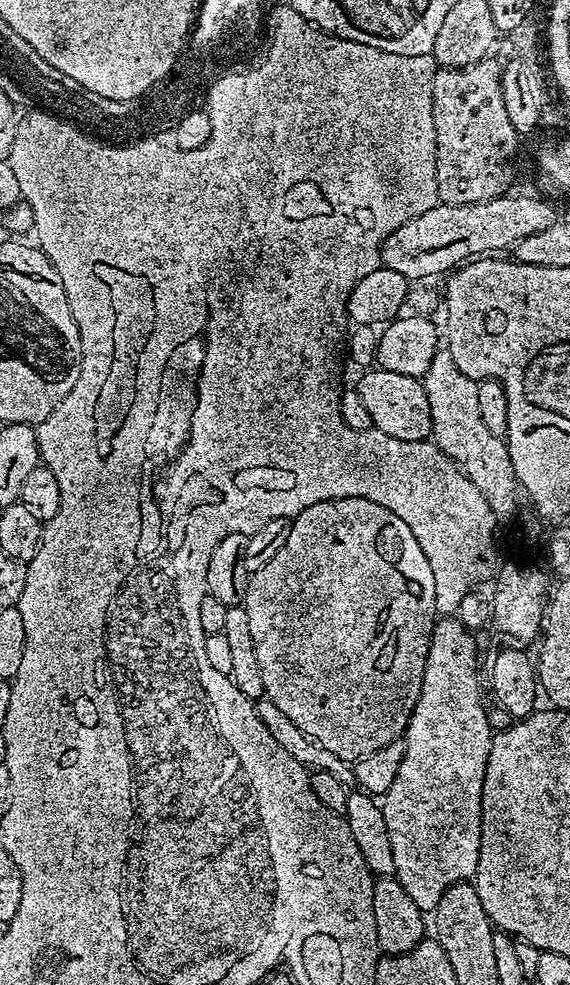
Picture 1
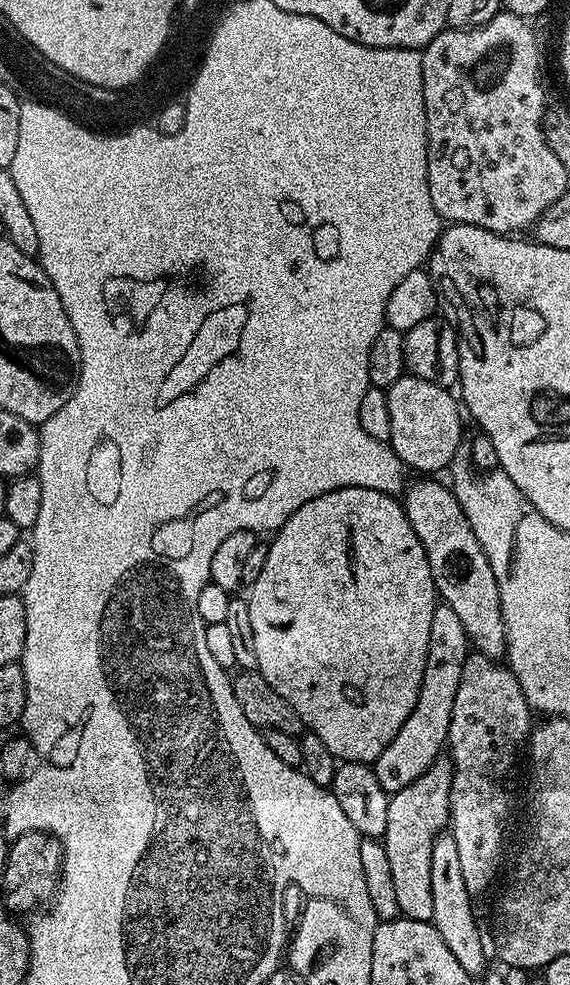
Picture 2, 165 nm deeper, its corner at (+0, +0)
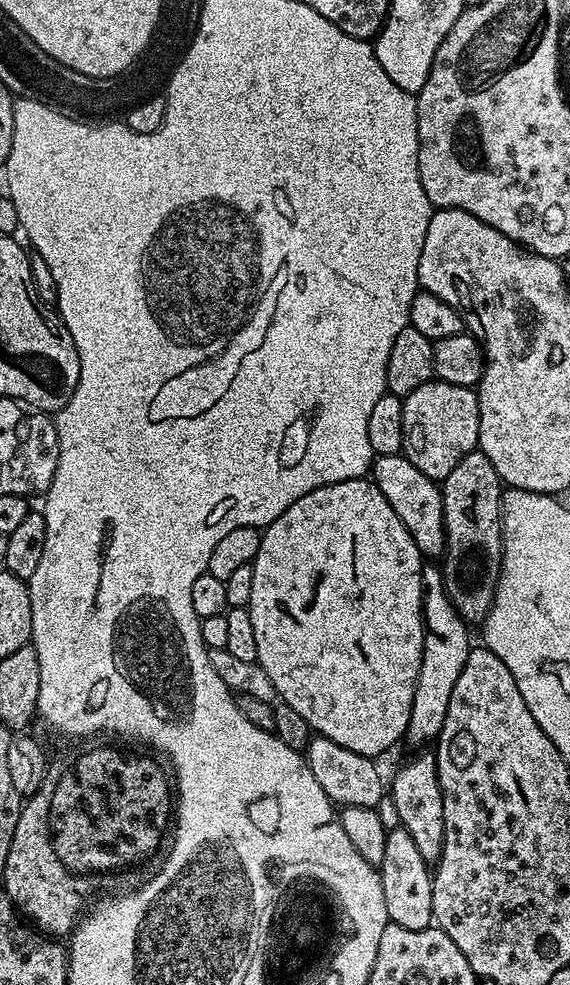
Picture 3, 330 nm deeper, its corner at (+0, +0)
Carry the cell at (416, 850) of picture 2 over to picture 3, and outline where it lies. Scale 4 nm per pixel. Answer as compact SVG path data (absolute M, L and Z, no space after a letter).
M396 826L386 838L386 854L378 866L382 894L386 898L386 914L391 923L406 926L406 930L422 930L433 927L432 919L432 872L429 861L418 854L414 838L403 826Z

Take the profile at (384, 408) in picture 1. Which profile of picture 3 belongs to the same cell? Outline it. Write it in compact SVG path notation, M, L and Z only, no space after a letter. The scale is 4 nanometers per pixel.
M433 378L418 390L403 397L402 406L402 455L422 474L431 480L442 482L458 466L458 462L466 454L477 451L480 443L480 415L478 414L478 398L476 388L454 386L450 382L442 382Z

